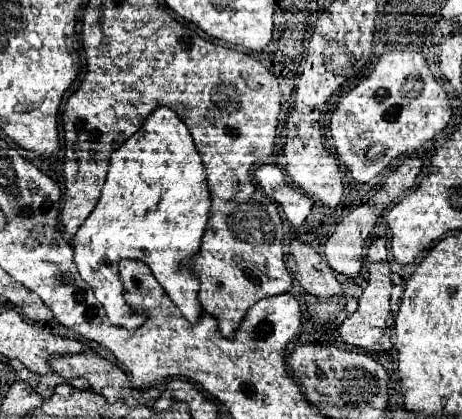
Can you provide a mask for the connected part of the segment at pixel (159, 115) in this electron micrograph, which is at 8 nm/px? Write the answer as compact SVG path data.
M156 109L144 121L144 127L112 153L102 197L72 239L76 267L114 325L136 331L146 321L142 311L132 311L124 301L118 275L118 263L122 259L146 263L168 297L180 307L182 315L190 323L200 321L200 313L204 313L198 301L200 279L196 273L192 275L186 261L200 251L210 207L212 197L206 171L188 127L172 109Z

